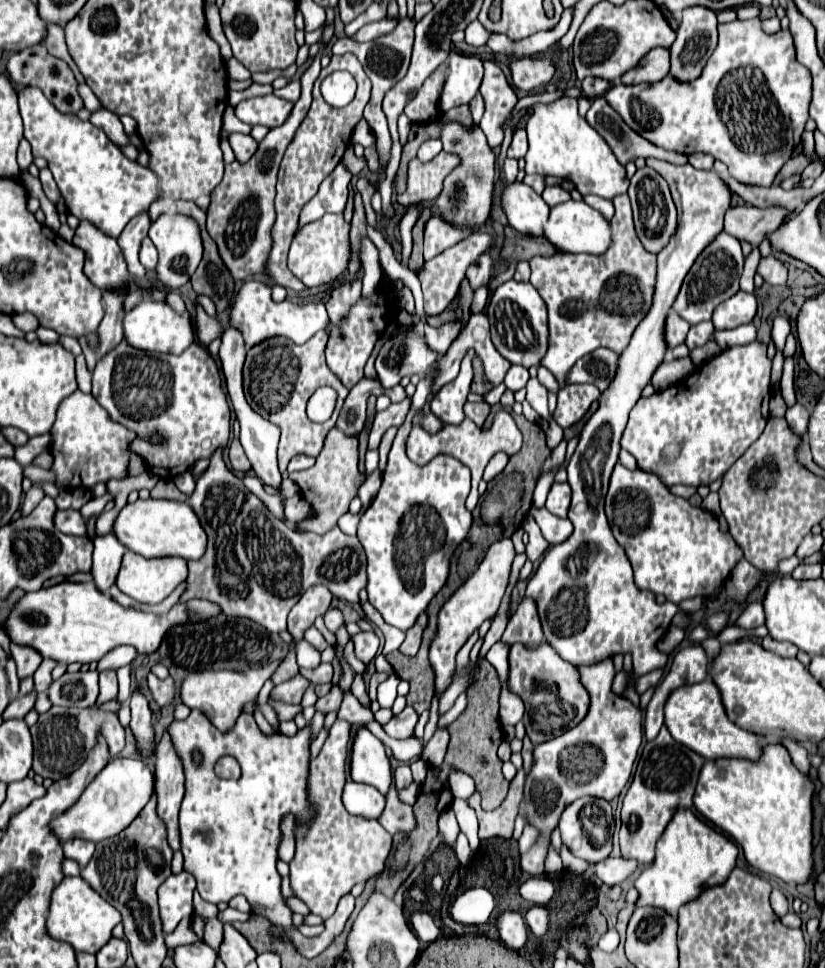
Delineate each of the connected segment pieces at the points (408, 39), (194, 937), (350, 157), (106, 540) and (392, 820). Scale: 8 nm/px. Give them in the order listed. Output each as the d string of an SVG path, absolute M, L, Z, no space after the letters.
M406 17L406 19L400 19L398 23L398 29L394 29L394 33L386 35L386 37L378 37L378 41L370 41L370 43L358 43L358 41L350 41L348 37L344 39L338 39L334 45L332 45L332 53L334 55L344 55L344 53L354 53L358 57L358 61L362 63L368 79L372 81L372 93L370 93L370 101L364 109L364 119L368 121L368 125L372 127L374 135L376 135L376 145L380 149L380 161L382 165L386 167L388 163L388 157L390 157L390 133L388 133L388 123L386 123L386 115L382 111L382 99L386 95L386 91L390 91L408 71L408 65L410 65L410 53L412 53L412 43L414 43L414 25L416 21Z
M192 915L188 919L184 919L174 933L166 935L166 947L174 949L178 945L186 945L186 943L194 943L202 939L202 919L198 915Z
M347 148L344 153L341 163L353 174L358 174L366 165L366 160L364 157L357 157L354 154L353 148Z
M108 533L106 537L94 539L94 557L92 557L92 581L100 593L108 593L114 585L114 577L120 569L122 561L122 545L118 545L118 539L114 533Z
M392 787L392 789L388 791L388 795L386 795L386 809L380 813L378 823L380 823L390 835L410 833L410 831L416 827L412 807L406 805L406 803L402 803L402 801L398 799L394 787Z

